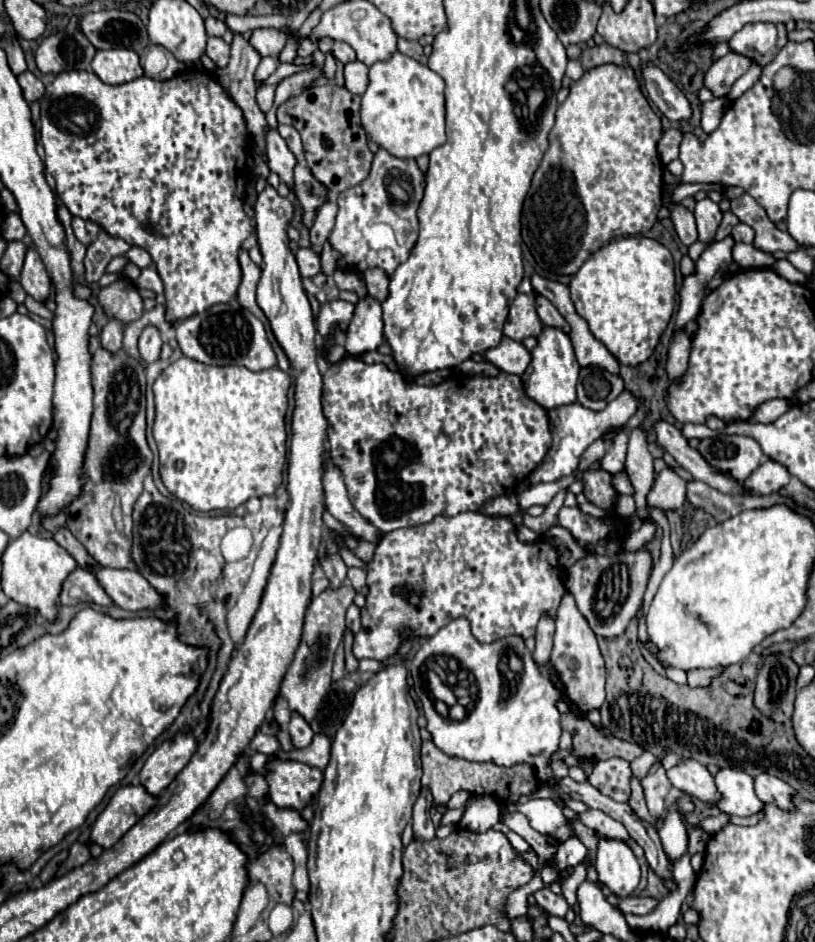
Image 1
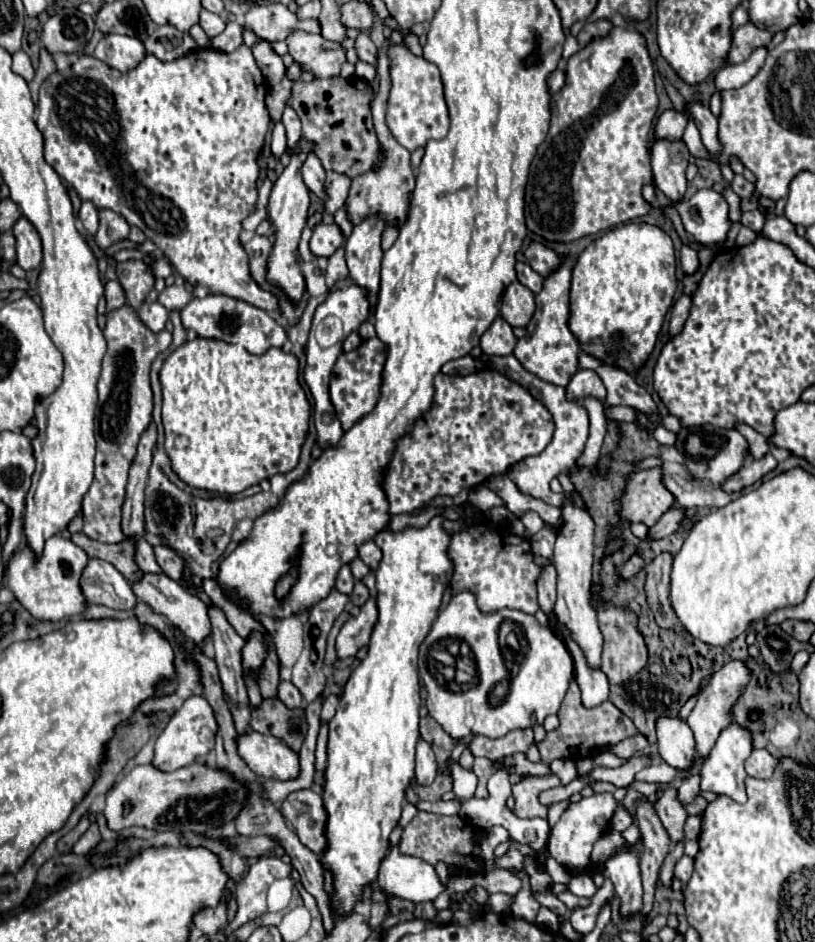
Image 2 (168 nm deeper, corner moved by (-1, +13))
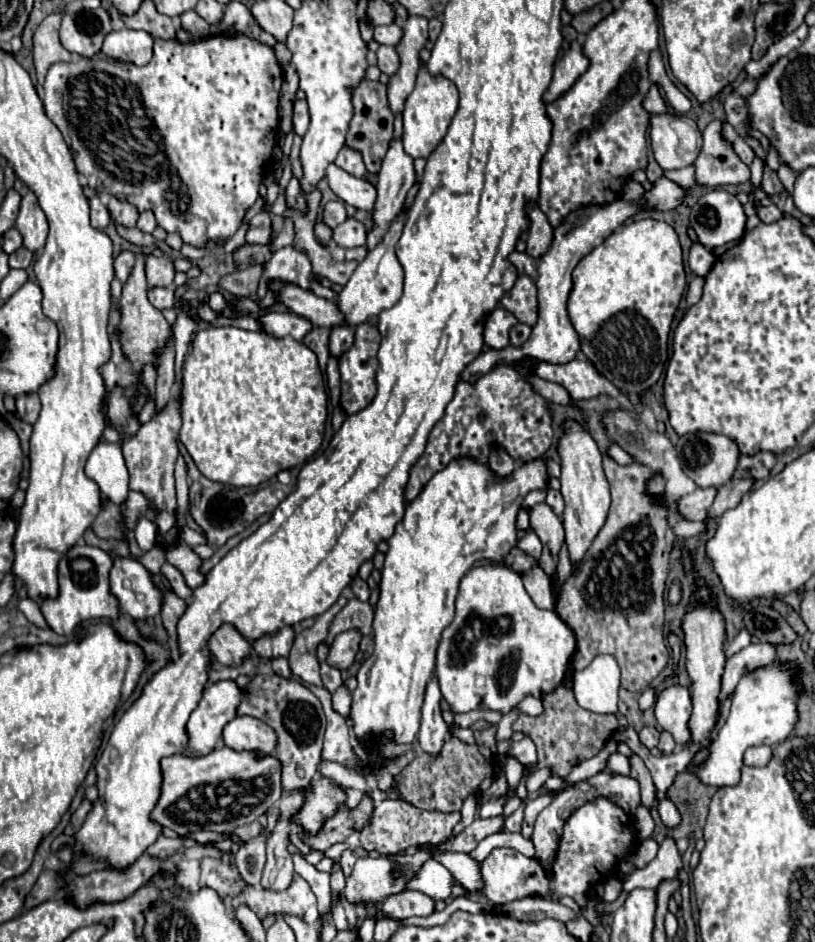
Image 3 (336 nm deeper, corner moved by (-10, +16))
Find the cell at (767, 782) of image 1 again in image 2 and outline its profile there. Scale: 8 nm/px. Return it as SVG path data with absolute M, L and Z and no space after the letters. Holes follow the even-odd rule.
M753 749L753 753L745 761L745 771L747 775L757 777L757 779L769 779L773 775L775 765L777 765L777 759L769 755L769 751Z

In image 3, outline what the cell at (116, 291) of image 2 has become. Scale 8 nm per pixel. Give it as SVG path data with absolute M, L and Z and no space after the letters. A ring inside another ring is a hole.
M120 252L120 256L114 260L114 270L116 270L116 278L126 284L126 280L130 278L134 266L134 254L132 252Z

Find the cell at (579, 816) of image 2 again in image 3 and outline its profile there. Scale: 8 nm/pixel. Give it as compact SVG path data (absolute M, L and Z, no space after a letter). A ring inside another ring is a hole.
M600 796L574 810L566 820L552 878L534 876L534 858L526 858L518 850L500 848L494 850L486 860L482 860L482 878L486 884L484 896L492 904L506 904L526 896L542 896L548 900L570 896L578 902L578 906L584 906L590 896L588 890L594 888L594 884L600 884L608 878L612 866L630 852L634 840L636 840L634 818L630 818L630 814L626 814L612 800Z

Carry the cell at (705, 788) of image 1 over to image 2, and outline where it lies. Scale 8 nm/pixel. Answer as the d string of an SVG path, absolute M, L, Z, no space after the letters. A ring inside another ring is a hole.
M661 717L657 719L657 745L659 755L671 767L689 769L695 757L695 739L689 725L677 717Z

